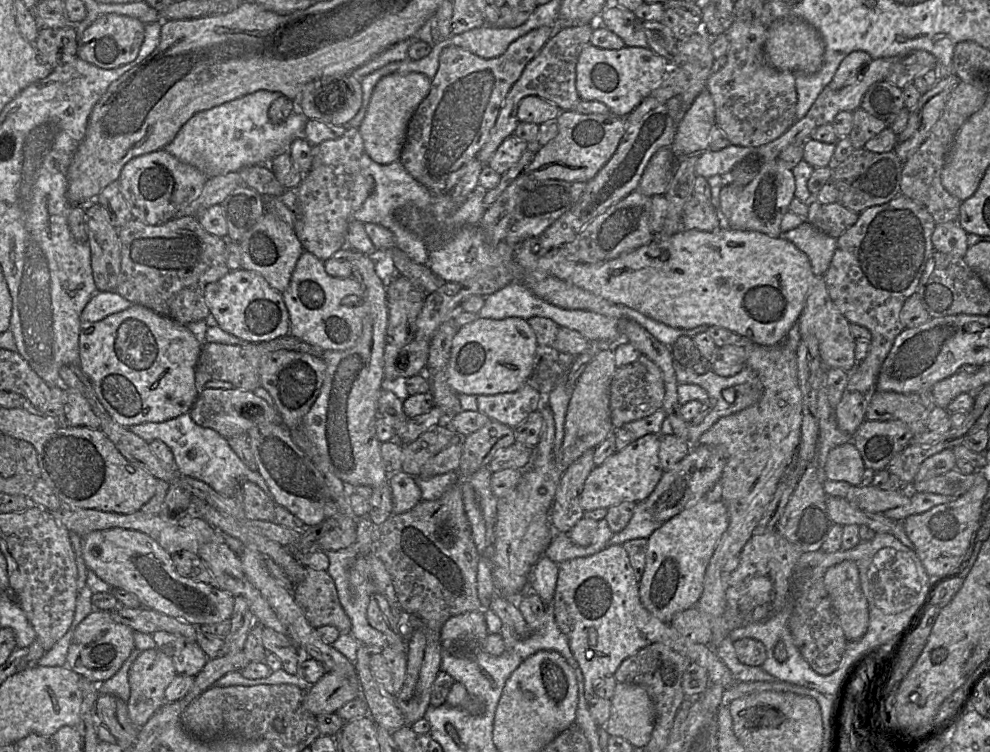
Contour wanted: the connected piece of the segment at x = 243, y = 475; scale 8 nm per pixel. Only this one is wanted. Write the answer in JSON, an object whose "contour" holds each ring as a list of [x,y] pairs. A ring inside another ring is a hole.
{"contour":[[[188,413],[164,422],[143,423],[128,429],[147,443],[153,440],[165,443],[173,454],[174,468],[179,475],[200,480],[223,497],[236,498],[239,486],[244,481],[255,483],[271,497],[269,488],[261,474],[257,470],[249,469],[238,458],[229,446],[228,440],[212,429],[197,425]],[[190,450],[196,451],[194,459],[188,458],[187,453]]]}

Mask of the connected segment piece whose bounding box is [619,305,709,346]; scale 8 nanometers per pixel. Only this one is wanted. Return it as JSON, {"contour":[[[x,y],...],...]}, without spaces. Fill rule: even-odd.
{"contour":[[[619,305],[619,308],[623,317],[636,321],[649,333],[651,333],[658,341],[666,346],[672,346],[675,341],[681,336],[693,338],[693,336],[700,332],[706,332],[709,327],[702,325],[692,329],[674,328],[662,322],[649,318],[632,308],[623,305]]]}

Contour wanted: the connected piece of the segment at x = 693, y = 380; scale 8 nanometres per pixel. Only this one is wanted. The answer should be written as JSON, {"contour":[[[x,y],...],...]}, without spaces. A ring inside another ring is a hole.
{"contour":[[[673,358],[672,365],[675,371],[677,382],[680,384],[696,384],[708,393],[708,397],[715,401],[715,406],[705,415],[703,420],[698,424],[688,423],[688,442],[691,446],[700,444],[700,436],[707,431],[716,421],[724,416],[736,413],[743,410],[754,403],[756,403],[763,395],[763,384],[758,377],[757,373],[747,367],[746,365],[737,374],[733,376],[720,376],[716,374],[712,369],[704,374],[697,374],[694,371],[685,368]],[[748,383],[752,389],[747,394],[740,394],[735,391],[736,385]]]}

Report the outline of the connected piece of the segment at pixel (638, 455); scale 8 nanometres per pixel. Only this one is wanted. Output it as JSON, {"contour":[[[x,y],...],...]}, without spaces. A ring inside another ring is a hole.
{"contour":[[[649,433],[616,451],[604,462],[596,466],[585,480],[580,496],[580,506],[584,511],[610,508],[624,501],[645,500],[663,476],[664,469],[659,459],[659,435]]]}

